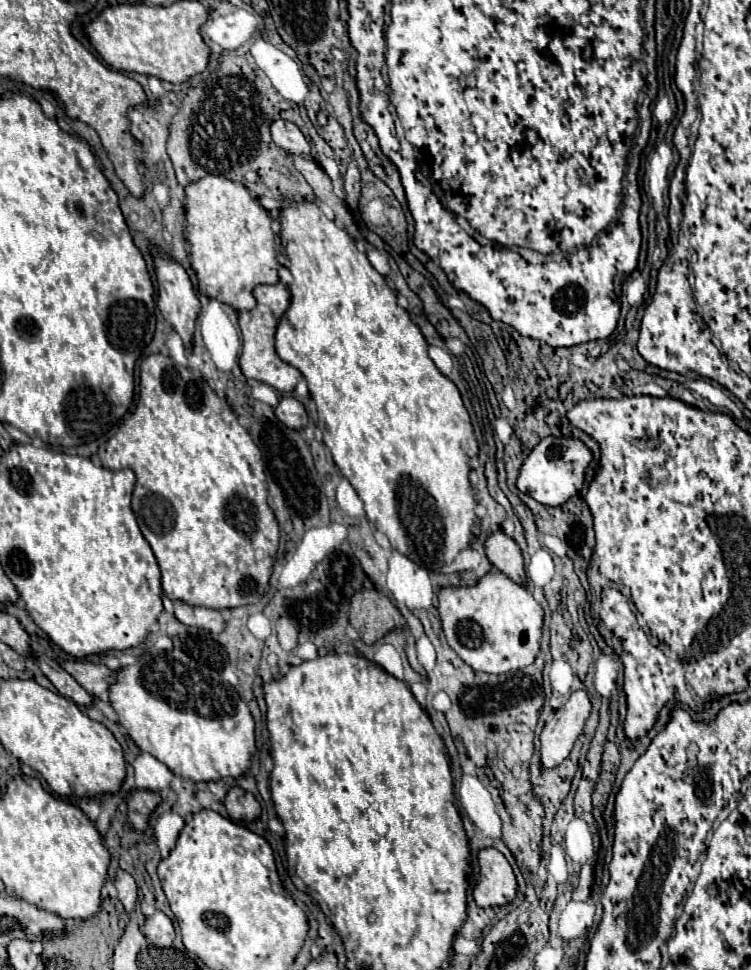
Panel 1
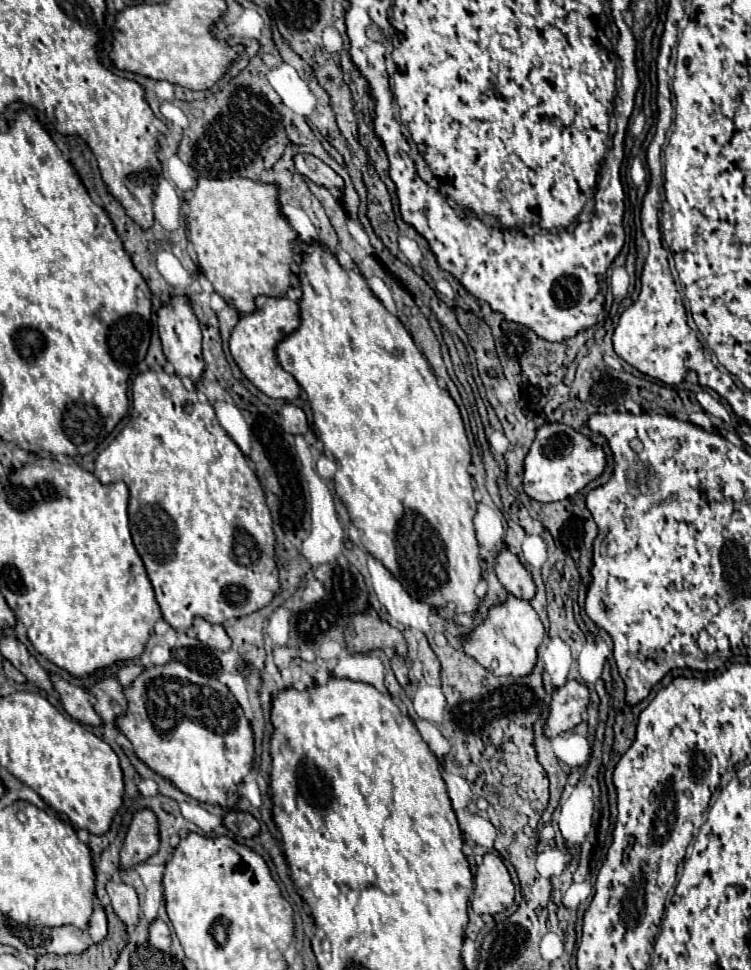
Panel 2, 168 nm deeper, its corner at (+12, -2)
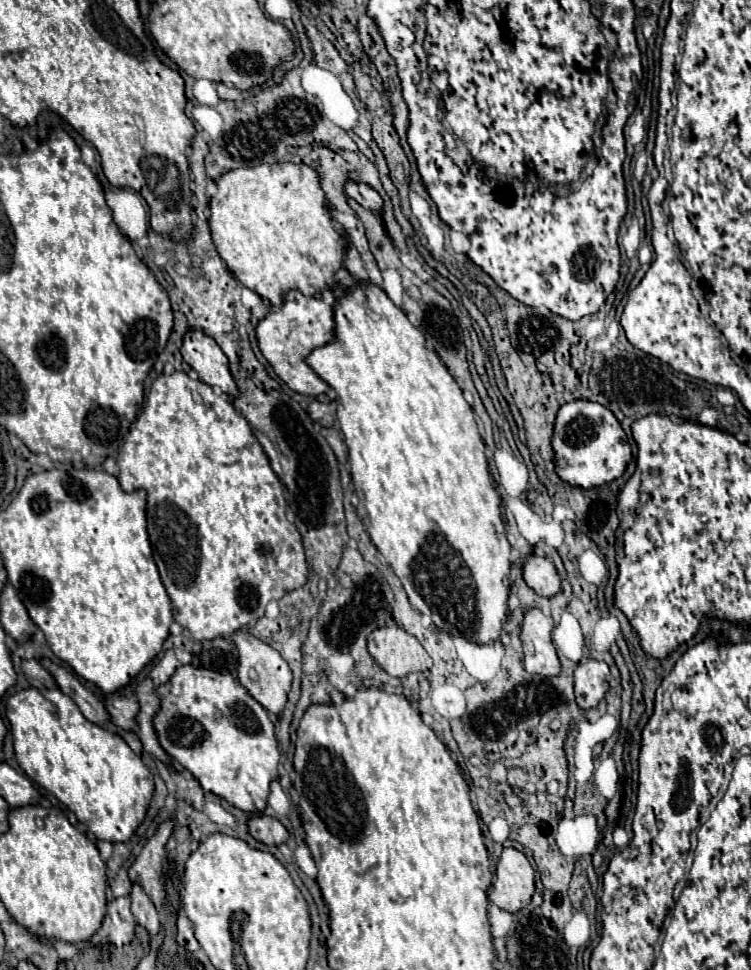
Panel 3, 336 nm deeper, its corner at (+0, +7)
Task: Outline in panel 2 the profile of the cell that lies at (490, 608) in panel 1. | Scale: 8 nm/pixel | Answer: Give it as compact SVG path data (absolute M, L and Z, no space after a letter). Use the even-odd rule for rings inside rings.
M509 596L507 602L493 606L489 610L487 620L467 636L469 640L465 642L465 652L495 676L521 678L533 672L537 664L537 648L541 646L543 636L545 628L531 604L521 598Z

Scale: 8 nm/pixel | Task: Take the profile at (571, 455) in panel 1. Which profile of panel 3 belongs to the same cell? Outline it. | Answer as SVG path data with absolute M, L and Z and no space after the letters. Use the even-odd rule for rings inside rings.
M581 399L565 403L559 409L551 447L555 449L555 473L561 477L561 481L583 489L591 489L621 477L631 461L631 447L615 415L599 403Z

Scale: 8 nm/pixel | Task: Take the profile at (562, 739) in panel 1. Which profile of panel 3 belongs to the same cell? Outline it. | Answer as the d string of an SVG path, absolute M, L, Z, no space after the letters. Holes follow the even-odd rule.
M583 659L577 665L577 669L575 669L575 697L577 697L577 705L583 711L597 707L597 703L605 697L605 691L609 689L607 677L609 677L609 667L605 661Z

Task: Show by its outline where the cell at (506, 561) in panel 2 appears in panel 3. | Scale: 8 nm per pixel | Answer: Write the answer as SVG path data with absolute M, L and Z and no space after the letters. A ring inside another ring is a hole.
M531 553L523 563L523 579L537 595L543 597L553 597L561 591L555 565L547 557L539 557L535 553Z

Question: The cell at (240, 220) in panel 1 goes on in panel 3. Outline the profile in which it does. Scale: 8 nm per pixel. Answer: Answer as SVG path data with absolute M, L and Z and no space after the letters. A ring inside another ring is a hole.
M273 163L273 165L259 165L259 167L249 167L249 169L233 169L231 173L223 173L217 181L217 193L209 199L209 229L211 229L211 237L215 243L217 253L221 255L221 259L225 261L225 265L229 267L229 271L237 277L237 281L241 281L247 289L255 291L257 295L261 295L263 301L267 301L269 305L273 305L275 309L281 307L283 301L283 293L289 289L297 289L301 291L305 297L311 297L315 293L319 293L323 287L331 287L333 285L333 275L337 269L341 269L341 261L343 261L343 251L345 251L345 239L339 231L333 229L333 219L329 215L329 209L325 205L325 193L319 187L319 177L315 173L315 169L311 169L309 165L295 165L295 163Z

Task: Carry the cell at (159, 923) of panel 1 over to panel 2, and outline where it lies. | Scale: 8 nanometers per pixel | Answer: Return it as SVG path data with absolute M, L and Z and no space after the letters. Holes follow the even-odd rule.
M153 920L151 928L149 928L149 944L157 950L167 952L171 948L171 930L163 920Z

